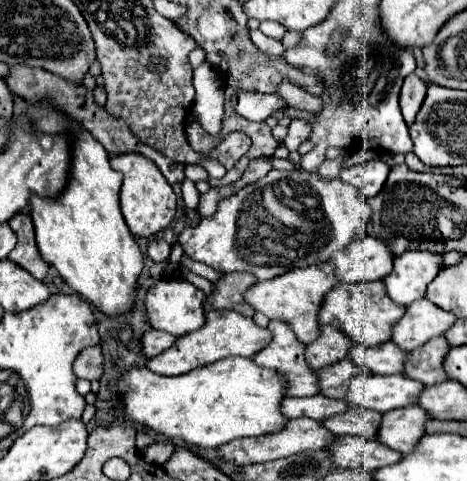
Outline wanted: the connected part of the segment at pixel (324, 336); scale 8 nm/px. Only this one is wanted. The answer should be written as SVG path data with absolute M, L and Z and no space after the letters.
M320 326L320 330L322 330L320 338L316 342L308 344L308 348L306 348L308 364L316 370L348 358L350 348L354 346L354 342L338 328Z

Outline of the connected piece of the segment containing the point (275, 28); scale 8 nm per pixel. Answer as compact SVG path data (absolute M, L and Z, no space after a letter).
M272 20L262 22L262 24L260 24L260 30L262 30L266 36L276 38L276 40L282 40L282 36L284 36L284 32L286 32L286 28L284 28L280 22L272 22Z

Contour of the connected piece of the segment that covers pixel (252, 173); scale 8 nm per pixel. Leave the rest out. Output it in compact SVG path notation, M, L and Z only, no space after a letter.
M256 158L256 160L252 160L248 164L248 170L246 170L246 184L250 184L256 178L264 176L268 170L270 170L270 158L260 158L260 160Z

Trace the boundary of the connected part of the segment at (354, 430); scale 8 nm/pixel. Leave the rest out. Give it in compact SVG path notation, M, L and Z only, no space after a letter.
M354 406L352 410L348 410L348 414L338 414L336 418L330 418L322 424L328 426L328 430L332 430L336 436L362 436L366 440L376 440L380 420L380 412Z

